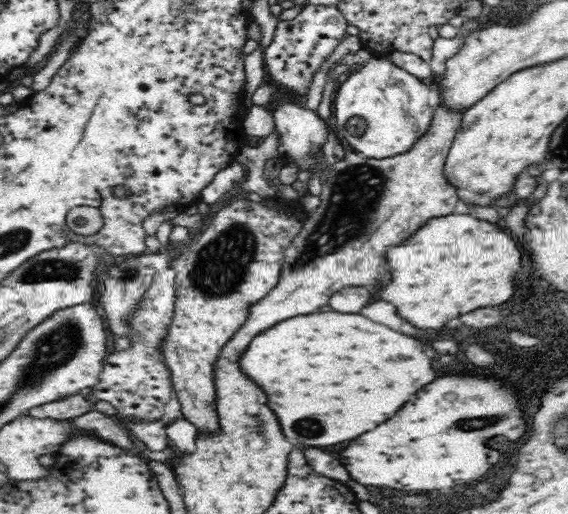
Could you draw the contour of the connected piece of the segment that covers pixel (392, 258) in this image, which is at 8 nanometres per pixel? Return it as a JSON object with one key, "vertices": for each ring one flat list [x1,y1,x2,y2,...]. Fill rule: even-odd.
{"vertices":[[450,214,429,219,403,245,391,247,391,251,387,251,385,257,389,259,393,273,391,283,383,285,383,293,377,293,379,299,393,303,397,307,399,317,411,323,413,327,437,331,443,329,449,319,457,319,467,311,509,301,515,291,513,275,521,269,521,249,515,239,509,237,510,232,499,229,499,225,501,224,481,221,471,215]]}

